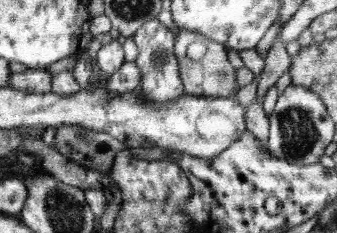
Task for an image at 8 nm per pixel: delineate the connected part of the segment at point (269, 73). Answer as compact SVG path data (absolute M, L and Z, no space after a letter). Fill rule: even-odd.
M278 33L269 53L264 59L264 69L260 73L260 80L257 85L257 97L262 102L268 89L276 84L276 81L284 72L288 72L291 67L291 56L287 53L286 47L279 40L281 34Z

